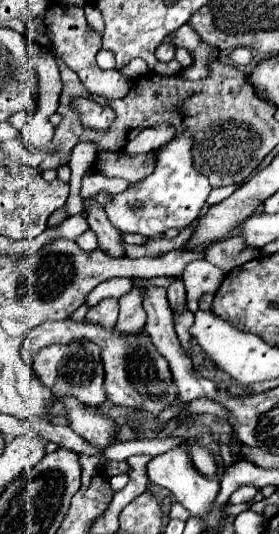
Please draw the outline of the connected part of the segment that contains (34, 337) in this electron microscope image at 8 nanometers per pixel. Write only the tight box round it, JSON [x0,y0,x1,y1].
[17,318,175,416]

